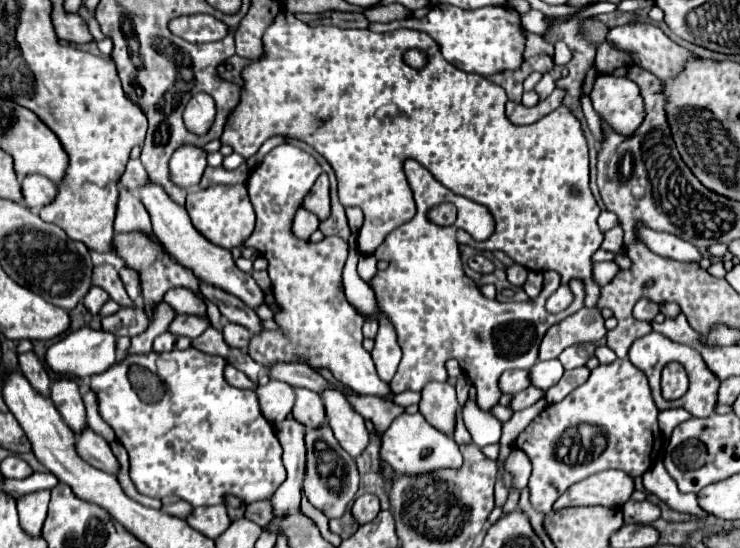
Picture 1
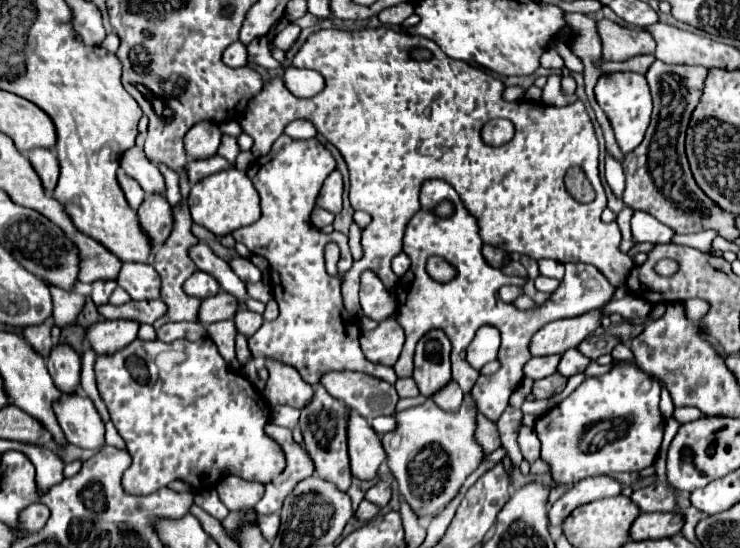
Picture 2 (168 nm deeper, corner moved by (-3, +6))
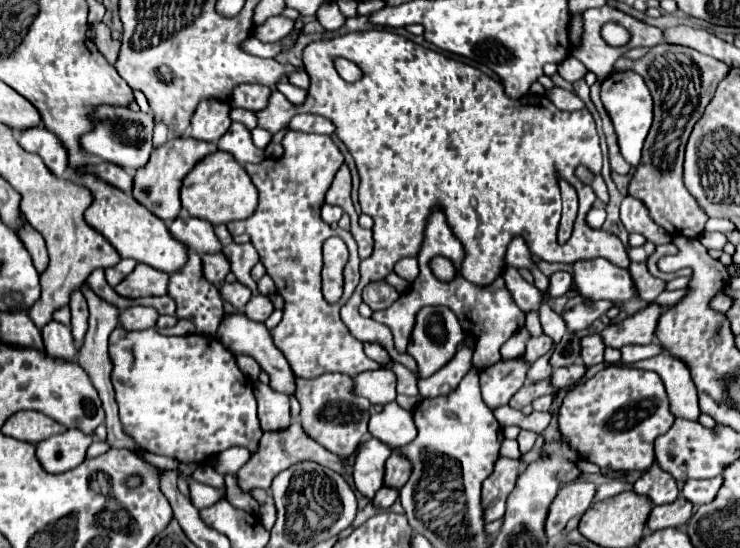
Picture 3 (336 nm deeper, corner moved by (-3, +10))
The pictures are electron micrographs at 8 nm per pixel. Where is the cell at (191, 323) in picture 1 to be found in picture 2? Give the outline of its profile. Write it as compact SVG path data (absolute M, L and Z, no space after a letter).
M218 292L216 296L210 296L202 302L198 318L202 324L212 324L218 320L230 320L238 312L238 308L240 306L236 306L236 298L232 298L232 294Z

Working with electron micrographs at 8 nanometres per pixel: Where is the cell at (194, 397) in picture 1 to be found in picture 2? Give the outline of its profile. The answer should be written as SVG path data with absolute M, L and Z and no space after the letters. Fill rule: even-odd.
M208 336L196 342L176 340L168 346L160 340L146 342L136 338L136 342L128 348L98 358L94 370L100 396L106 402L110 418L134 460L122 476L124 492L146 496L162 486L168 486L172 480L184 480L192 486L192 490L200 490L202 486L218 484L224 478L224 466L230 474L260 484L268 484L280 474L280 470L284 470L286 462L282 448L264 434L264 424L270 416L266 400L262 400L260 392L240 372L226 364ZM164 350L180 350L186 354L186 360L176 364L172 372L158 370L154 358Z

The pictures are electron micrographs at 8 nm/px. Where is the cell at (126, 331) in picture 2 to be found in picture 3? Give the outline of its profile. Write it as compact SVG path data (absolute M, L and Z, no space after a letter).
M132 306L120 312L120 328L124 328L126 332L132 330L146 330L146 328L154 328L158 314L152 308L144 308L144 306Z

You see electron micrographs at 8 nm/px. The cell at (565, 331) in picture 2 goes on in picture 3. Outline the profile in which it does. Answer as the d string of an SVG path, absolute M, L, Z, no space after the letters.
M546 334L532 336L532 338L528 340L528 344L526 344L524 358L526 358L528 362L534 362L536 358L540 358L540 356L548 354L548 352L552 350L552 344L554 344L554 340L552 340L550 336L546 336Z

